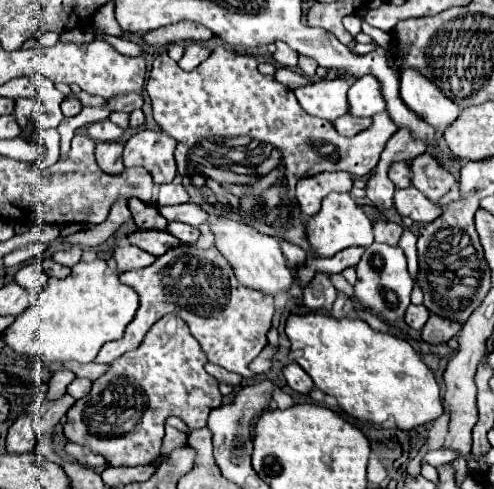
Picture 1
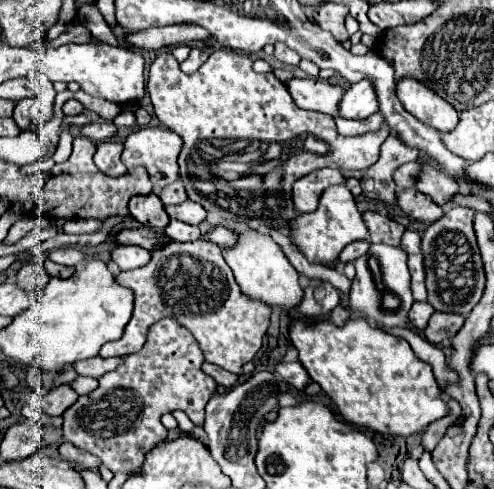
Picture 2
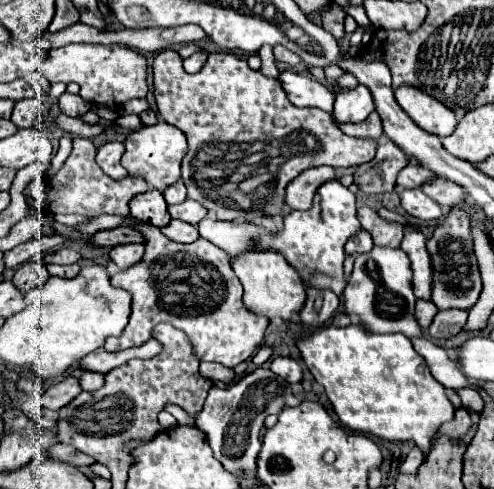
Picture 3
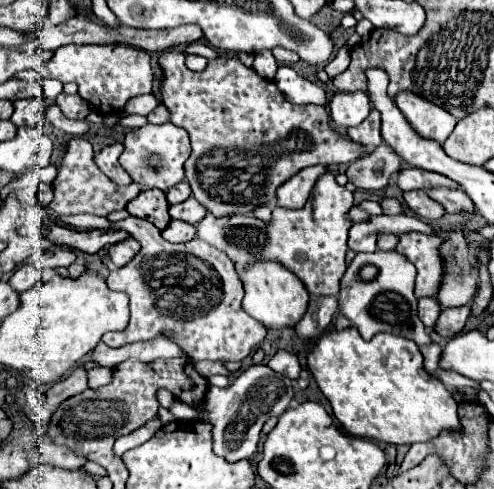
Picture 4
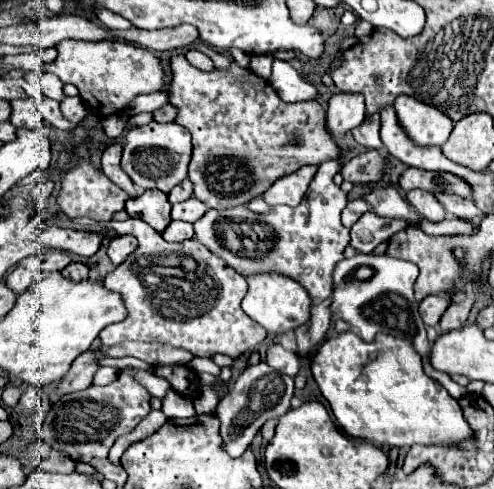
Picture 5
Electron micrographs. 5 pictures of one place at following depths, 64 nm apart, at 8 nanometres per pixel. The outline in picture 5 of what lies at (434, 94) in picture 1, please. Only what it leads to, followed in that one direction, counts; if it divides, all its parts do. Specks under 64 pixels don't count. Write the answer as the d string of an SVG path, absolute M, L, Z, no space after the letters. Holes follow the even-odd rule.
M398 96L394 108L406 134L420 146L442 146L454 128L454 122L444 112L412 96Z

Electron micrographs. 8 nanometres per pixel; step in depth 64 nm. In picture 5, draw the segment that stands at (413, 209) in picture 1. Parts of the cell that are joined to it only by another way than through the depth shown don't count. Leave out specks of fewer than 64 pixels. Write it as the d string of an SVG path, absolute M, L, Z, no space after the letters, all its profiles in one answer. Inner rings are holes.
M410 190L406 192L406 200L416 208L416 212L422 218L428 218L430 222L440 222L446 216L444 206L438 200L434 200L434 196L426 190Z

